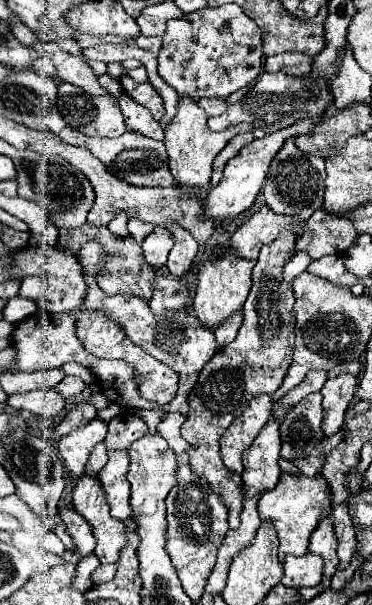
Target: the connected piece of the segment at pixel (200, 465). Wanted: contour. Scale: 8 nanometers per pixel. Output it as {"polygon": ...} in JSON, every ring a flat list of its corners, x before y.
{"polygon":[[290,233,282,237,282,241,274,241,274,245,266,245,260,249,260,257,256,261,252,273,252,289,244,303,244,323,232,343,224,349,216,351,216,355,204,365,198,375,196,387,190,391,190,413,186,415,186,423,182,425,182,437,188,443,190,469,194,475,204,477,214,493,220,495,224,505,228,507,228,523,230,529,238,529,240,513,242,513,242,493,240,493,240,475,230,471,220,459,218,439,228,429,230,421,238,417,248,401,258,393,272,395,286,377,286,371,292,363,292,347,294,347,294,293,282,279,282,267,288,261,290,249,294,249,294,239]]}

